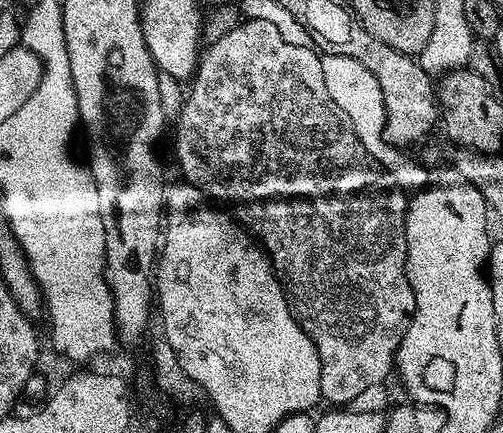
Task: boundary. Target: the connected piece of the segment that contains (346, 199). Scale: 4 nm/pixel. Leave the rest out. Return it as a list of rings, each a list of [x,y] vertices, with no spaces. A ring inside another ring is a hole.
[[[243,19],[219,41],[211,43],[201,53],[198,71],[190,86],[190,93],[178,116],[178,125],[174,128],[174,156],[178,159],[179,170],[186,175],[183,176],[185,183],[194,184],[211,201],[225,205],[234,219],[260,241],[274,265],[274,274],[286,294],[291,314],[297,318],[298,325],[305,330],[308,338],[312,338],[320,354],[322,400],[330,403],[327,404],[330,406],[349,406],[368,386],[385,381],[386,375],[395,371],[398,347],[408,330],[410,319],[414,317],[416,298],[406,273],[407,193],[397,186],[391,186],[392,181],[386,171],[372,158],[372,154],[368,154],[368,150],[364,150],[360,138],[356,138],[356,130],[352,130],[348,114],[344,114],[344,110],[332,102],[332,94],[328,94],[328,86],[324,82],[322,56],[311,46],[292,46],[292,42],[284,42],[284,34],[280,34],[280,30],[276,30],[276,26],[269,22]]]

